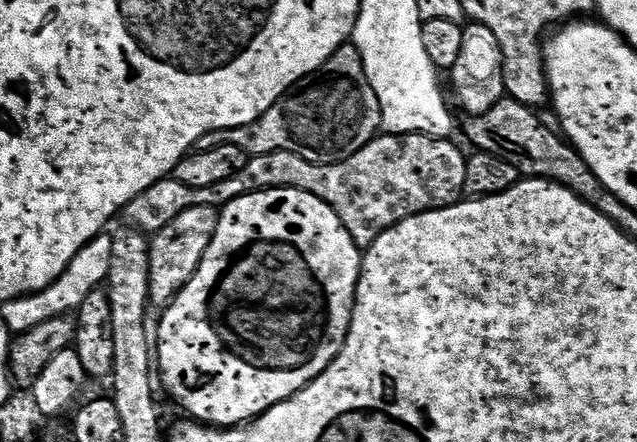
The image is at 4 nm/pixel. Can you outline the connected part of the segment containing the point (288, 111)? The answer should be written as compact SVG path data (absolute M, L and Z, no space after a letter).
M345 44L310 76L297 86L291 86L258 120L233 130L215 130L198 140L196 150L218 148L222 144L234 144L249 156L266 152L294 152L302 160L310 160L316 166L329 166L354 156L366 143L381 133L380 105L370 80L366 80L366 68L362 68L362 56L355 44Z

